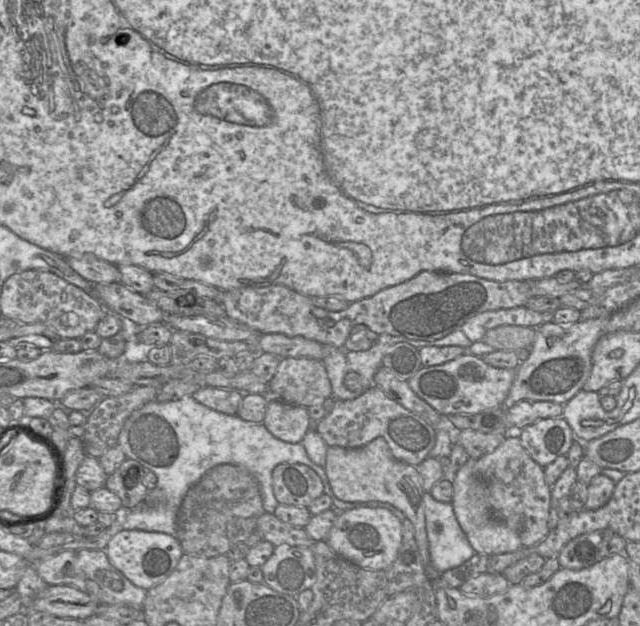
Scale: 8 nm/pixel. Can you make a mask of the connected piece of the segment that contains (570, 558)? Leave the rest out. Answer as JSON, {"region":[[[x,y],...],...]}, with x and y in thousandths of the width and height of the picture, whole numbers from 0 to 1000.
{"region":[[[939,848],[905,855],[889,864],[872,885],[877,907],[908,911],[933,898],[933,882],[941,867]]]}

